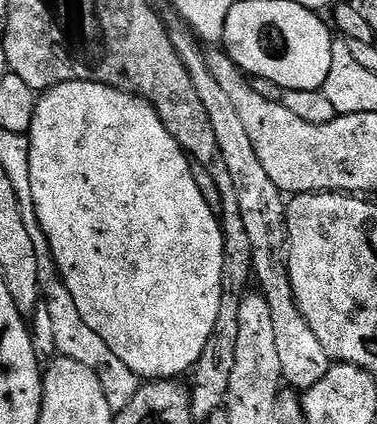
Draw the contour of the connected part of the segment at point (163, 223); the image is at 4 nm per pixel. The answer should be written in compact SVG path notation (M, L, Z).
M78 79L52 87L38 98L35 121L28 137L31 153L31 197L35 201L37 220L43 233L47 233L57 271L79 308L83 321L87 321L87 325L91 325L91 329L95 329L95 333L99 333L103 341L107 341L111 353L115 353L115 357L119 357L119 361L123 361L123 365L127 365L127 369L131 369L142 380L176 380L184 371L192 372L219 321L225 268L225 233L218 212L215 207L213 212L212 205L205 200L205 195L193 176L195 167L190 156L185 154L179 141L171 137L167 125L146 99L138 99L136 95L129 95L102 83Z

